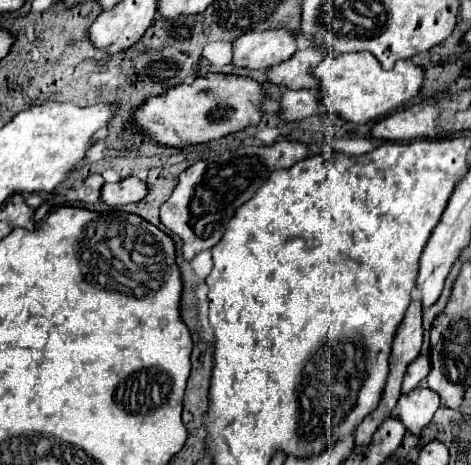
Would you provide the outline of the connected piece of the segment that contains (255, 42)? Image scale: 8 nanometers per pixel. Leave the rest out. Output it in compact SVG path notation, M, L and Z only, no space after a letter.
M285 29L253 31L233 43L233 63L249 69L269 69L297 53L295 33Z

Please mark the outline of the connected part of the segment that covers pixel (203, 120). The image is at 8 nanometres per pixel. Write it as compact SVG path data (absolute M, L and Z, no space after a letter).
M211 73L205 77L185 81L169 89L165 95L147 101L147 105L141 105L141 109L137 109L133 119L143 135L157 139L157 143L161 145L183 149L189 145L221 139L245 127L259 125L263 117L261 103L265 99L267 91L261 83L257 83L251 77Z

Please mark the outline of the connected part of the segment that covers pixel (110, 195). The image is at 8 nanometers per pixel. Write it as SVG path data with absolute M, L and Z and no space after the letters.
M127 177L117 183L105 183L101 191L101 199L107 205L127 205L127 203L141 201L147 193L149 193L147 181L139 177Z

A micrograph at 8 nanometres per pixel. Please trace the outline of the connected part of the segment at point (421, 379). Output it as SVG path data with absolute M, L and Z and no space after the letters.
M425 355L417 357L417 361L413 361L413 365L409 365L409 371L405 373L405 381L403 381L403 393L411 393L413 389L425 385L427 377L429 377L431 365L429 359Z

